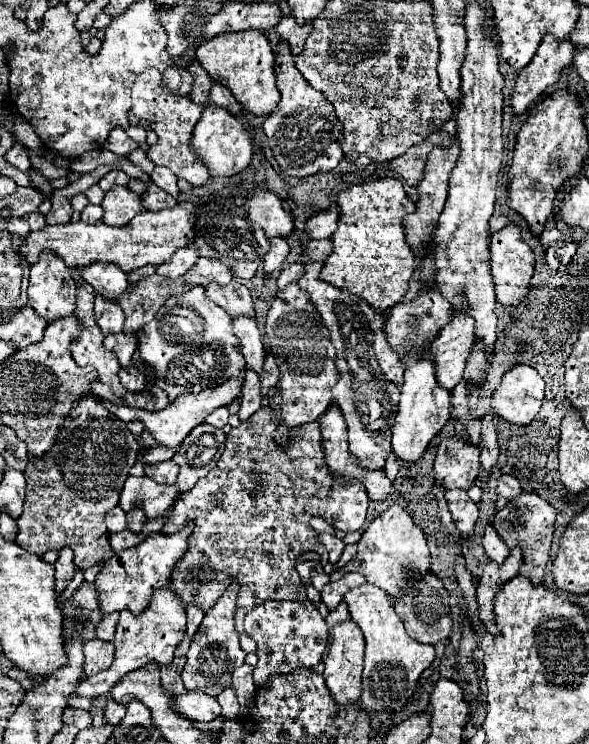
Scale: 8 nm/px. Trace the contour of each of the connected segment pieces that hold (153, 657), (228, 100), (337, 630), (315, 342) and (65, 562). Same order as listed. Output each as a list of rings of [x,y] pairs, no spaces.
[[[170,587],[158,589],[152,595],[150,605],[142,613],[138,613],[138,615],[134,615],[132,611],[120,613],[120,621],[118,621],[118,629],[116,629],[116,637],[114,637],[114,647],[116,647],[114,663],[106,671],[80,679],[80,683],[76,687],[76,695],[78,697],[106,695],[118,683],[118,679],[122,679],[130,671],[140,669],[142,665],[146,665],[150,661],[154,661],[158,665],[168,665],[174,659],[176,645],[184,637],[184,629],[186,629],[186,605],[184,605],[182,597],[178,593],[174,593]]]
[[[212,81],[212,89],[210,89],[210,101],[214,101],[216,105],[226,107],[232,113],[240,113],[242,105],[238,105],[238,101],[234,99],[234,95],[230,93],[230,89],[226,85],[222,85],[220,81]]]
[[[344,601],[336,609],[332,609],[326,617],[326,625],[330,627],[328,631],[328,643],[326,643],[326,653],[324,653],[324,681],[338,705],[358,705],[360,693],[362,693],[362,683],[360,675],[364,669],[364,641],[362,641],[362,631],[354,625],[354,621],[348,615],[348,607]]]
[[[288,285],[280,291],[266,317],[266,335],[280,367],[280,381],[276,385],[280,395],[280,425],[292,429],[316,421],[332,403],[330,389],[336,385],[338,373],[334,367],[336,349],[330,343],[326,325],[322,325],[322,317],[318,317],[318,311],[310,305],[308,293],[298,285]]]
[[[62,549],[58,561],[54,563],[54,569],[56,569],[56,593],[58,593],[58,595],[66,589],[66,585],[70,583],[72,575],[74,575],[74,569],[76,569],[76,567],[74,567],[72,559],[74,559],[72,549]]]

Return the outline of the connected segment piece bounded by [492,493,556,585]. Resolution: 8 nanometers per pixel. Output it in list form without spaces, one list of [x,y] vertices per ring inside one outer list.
[[[522,493],[514,499],[510,499],[494,517],[492,527],[500,535],[500,539],[508,545],[508,549],[520,547],[524,555],[524,565],[518,571],[518,575],[524,575],[532,581],[532,585],[540,585],[544,579],[544,567],[550,559],[550,543],[554,533],[554,519],[556,511],[550,503],[540,499],[536,493]]]

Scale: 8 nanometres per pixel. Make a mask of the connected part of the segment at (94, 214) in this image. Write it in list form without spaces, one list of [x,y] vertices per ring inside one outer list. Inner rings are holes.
[[[86,205],[84,211],[82,211],[82,221],[84,223],[98,223],[104,215],[104,209],[102,205]]]

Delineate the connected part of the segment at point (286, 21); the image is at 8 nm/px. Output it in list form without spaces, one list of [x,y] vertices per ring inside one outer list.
[[[288,15],[280,20],[276,28],[281,39],[290,45],[291,52],[298,55],[312,31],[312,23],[306,22],[303,26],[300,26],[292,15]]]

